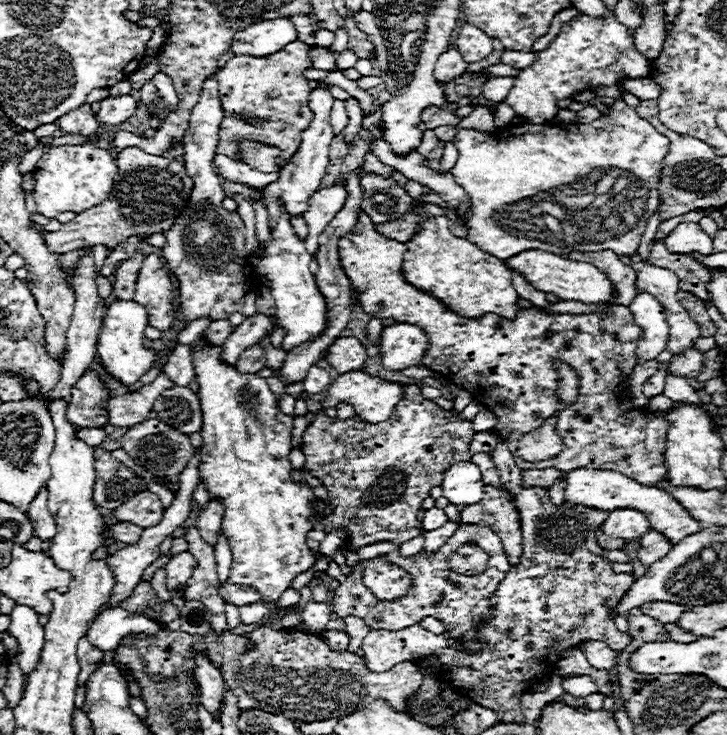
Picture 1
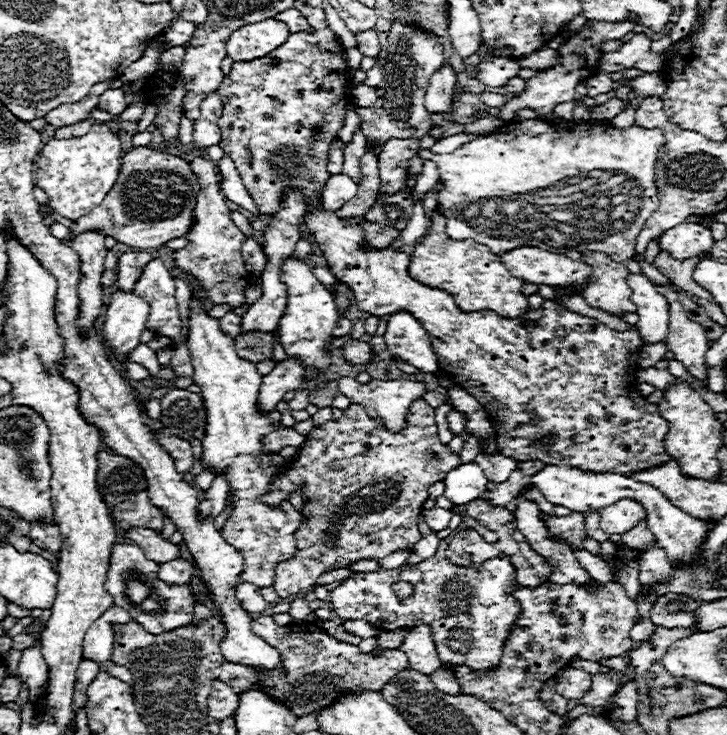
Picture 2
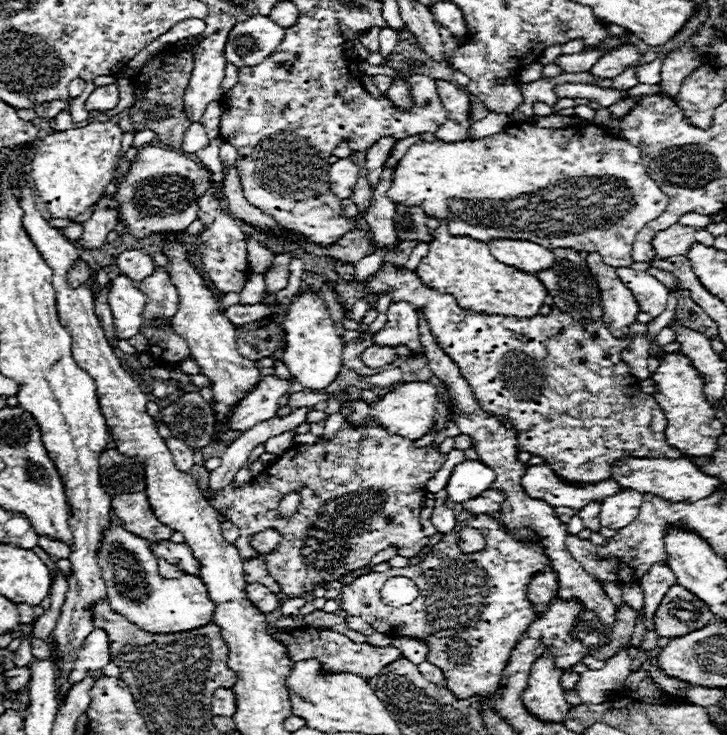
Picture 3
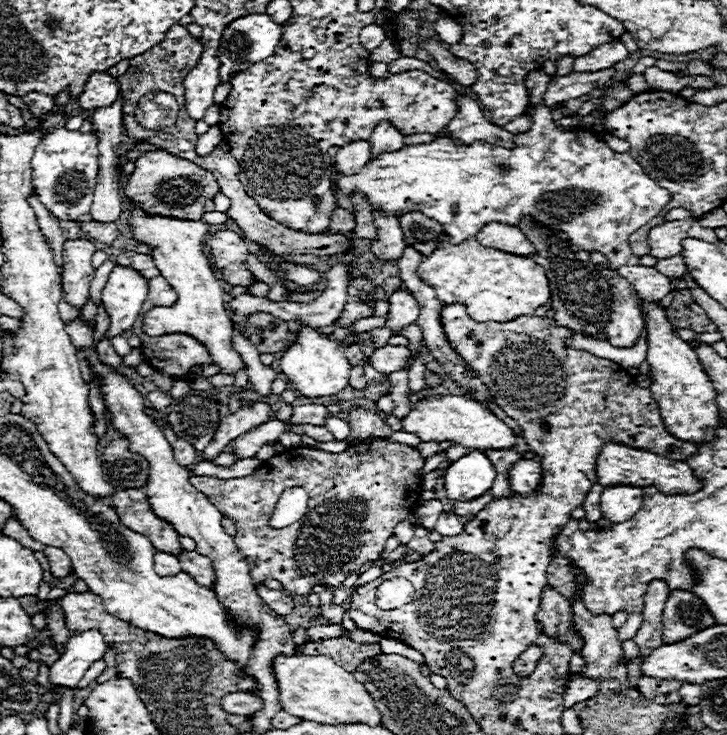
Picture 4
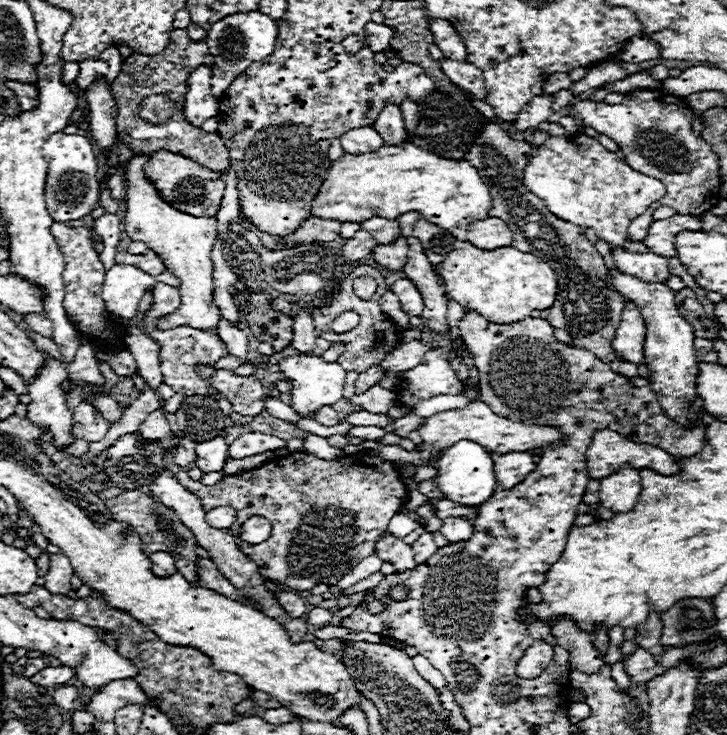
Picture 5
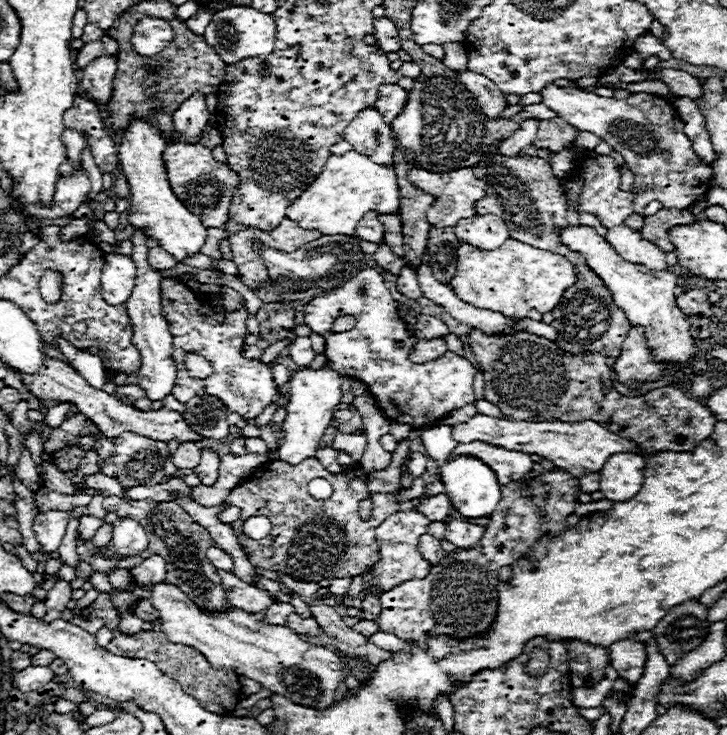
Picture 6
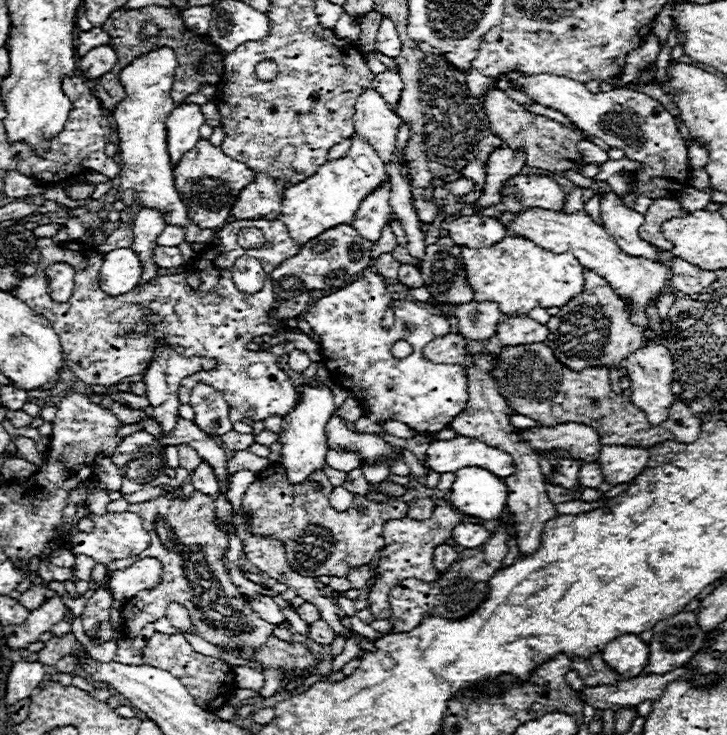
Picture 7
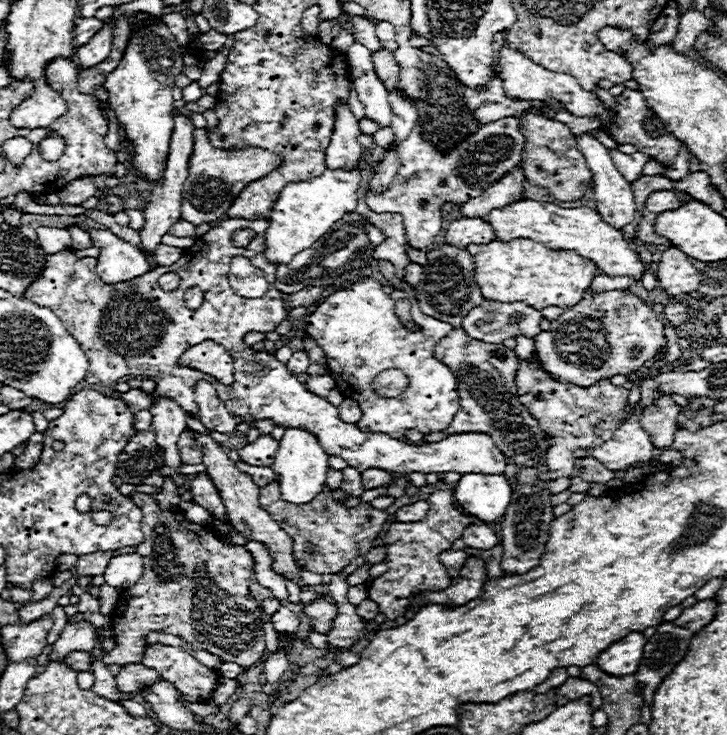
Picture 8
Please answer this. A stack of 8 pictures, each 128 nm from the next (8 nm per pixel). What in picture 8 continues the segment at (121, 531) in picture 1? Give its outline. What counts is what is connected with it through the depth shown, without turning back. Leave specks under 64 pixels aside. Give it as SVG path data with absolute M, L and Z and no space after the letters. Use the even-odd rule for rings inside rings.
M280 606L278 612L272 616L272 624L274 624L274 630L276 632L282 632L282 634L296 634L300 630L300 614L288 610L286 606Z

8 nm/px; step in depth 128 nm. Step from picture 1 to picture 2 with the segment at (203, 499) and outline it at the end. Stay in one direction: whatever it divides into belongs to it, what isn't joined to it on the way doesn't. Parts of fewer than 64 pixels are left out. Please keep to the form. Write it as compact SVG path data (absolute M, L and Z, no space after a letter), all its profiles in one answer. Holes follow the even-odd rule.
M204 470L202 474L198 474L198 476L194 478L194 484L198 486L198 490L208 490L210 484L212 484L212 480L214 480L214 476L216 476L216 472Z

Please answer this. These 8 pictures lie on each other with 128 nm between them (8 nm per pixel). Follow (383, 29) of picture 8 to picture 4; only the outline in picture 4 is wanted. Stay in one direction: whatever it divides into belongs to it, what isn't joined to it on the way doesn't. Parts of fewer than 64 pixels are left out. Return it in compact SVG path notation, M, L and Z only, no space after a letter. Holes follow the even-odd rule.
M364 26L360 32L360 42L368 52L378 48L382 40L386 40L386 32L382 30L382 26Z

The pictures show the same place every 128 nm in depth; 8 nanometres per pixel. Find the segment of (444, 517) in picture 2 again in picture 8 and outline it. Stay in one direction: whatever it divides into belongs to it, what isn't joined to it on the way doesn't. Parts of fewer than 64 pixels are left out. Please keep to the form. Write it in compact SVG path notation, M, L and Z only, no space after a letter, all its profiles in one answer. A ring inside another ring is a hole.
M482 524L482 526L468 526L464 530L462 540L466 542L466 546L478 548L478 550L490 550L490 548L494 548L498 544L498 536L486 524Z

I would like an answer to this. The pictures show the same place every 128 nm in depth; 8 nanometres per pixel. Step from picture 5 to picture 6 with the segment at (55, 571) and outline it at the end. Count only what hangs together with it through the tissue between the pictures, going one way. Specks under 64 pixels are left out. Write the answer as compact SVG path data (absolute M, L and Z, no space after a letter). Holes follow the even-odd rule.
M58 582L52 590L48 590L48 596L46 596L46 608L48 608L48 612L46 612L46 616L42 618L44 622L54 622L54 620L58 620L60 618L60 614L66 610L66 604L68 604L68 600L70 600L70 594L72 594L72 588L70 588L70 584L66 584L66 582Z

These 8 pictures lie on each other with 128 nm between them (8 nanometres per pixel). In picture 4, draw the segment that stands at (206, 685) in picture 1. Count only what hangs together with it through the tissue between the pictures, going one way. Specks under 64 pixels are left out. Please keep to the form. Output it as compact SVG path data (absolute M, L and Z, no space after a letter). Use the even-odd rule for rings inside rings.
M238 692L238 694L226 694L224 698L224 710L228 714L254 714L262 708L262 698L258 694L250 692Z

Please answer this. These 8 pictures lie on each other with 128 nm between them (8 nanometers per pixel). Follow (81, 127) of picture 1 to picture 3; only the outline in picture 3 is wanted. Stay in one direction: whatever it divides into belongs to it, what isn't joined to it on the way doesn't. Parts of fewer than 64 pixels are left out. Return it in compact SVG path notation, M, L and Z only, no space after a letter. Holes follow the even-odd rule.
M54 100L54 102L42 102L42 104L38 104L34 110L36 110L36 114L40 118L54 118L64 108L70 108L70 104L62 102L62 100Z

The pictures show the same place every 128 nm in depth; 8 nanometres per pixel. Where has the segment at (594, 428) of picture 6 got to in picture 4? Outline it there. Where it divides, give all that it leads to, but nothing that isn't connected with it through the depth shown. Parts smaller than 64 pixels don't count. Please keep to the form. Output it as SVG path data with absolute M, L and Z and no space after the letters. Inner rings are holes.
M440 396L440 400L418 404L410 410L402 426L406 432L414 432L422 442L452 442L466 448L478 446L478 450L508 450L516 446L514 430L496 418L486 406L468 396ZM608 442L602 446L598 458L596 458L596 474L598 484L612 486L612 484L632 484L632 486L658 486L658 490L664 490L664 494L680 494L680 492L694 492L700 490L702 482L694 478L690 466L684 460L670 460L660 454L630 448L624 444Z

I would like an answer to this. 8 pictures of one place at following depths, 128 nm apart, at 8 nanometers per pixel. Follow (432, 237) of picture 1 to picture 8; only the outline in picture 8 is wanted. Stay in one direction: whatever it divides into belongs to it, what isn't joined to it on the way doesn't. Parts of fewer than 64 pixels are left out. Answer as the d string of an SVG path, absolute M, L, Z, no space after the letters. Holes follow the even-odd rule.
M516 238L510 242L492 240L490 244L470 244L466 248L476 260L476 284L482 296L498 302L526 302L538 310L546 306L576 306L588 290L598 268L592 260L570 250L550 250L544 244Z

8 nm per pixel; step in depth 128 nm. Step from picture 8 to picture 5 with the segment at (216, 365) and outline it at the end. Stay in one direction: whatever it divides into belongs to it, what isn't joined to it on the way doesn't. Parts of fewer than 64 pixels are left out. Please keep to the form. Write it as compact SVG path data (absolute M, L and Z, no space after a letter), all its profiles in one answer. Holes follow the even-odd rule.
M152 288L144 292L142 300L138 302L138 312L128 324L128 336L124 338L126 348L132 352L136 364L138 364L138 374L144 378L144 382L152 388L158 390L158 386L164 382L164 376L160 372L160 346L144 332L144 316L152 308L154 294Z

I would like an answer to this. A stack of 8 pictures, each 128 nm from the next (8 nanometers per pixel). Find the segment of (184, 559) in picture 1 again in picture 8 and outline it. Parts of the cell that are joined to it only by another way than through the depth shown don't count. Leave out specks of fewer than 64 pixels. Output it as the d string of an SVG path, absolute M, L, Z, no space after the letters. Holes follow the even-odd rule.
M120 554L114 556L106 570L104 578L108 586L114 586L118 590L126 590L126 586L132 586L136 578L142 574L142 558L138 554Z

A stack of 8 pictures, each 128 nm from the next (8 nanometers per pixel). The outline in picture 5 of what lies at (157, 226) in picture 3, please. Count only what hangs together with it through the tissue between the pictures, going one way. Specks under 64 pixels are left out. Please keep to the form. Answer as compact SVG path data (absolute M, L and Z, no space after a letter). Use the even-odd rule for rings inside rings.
M158 150L150 156L150 164L146 166L146 176L158 186L162 198L166 198L166 202L170 202L174 208L194 216L216 216L224 194L224 182L218 178L216 172L206 170L192 158L168 150Z

